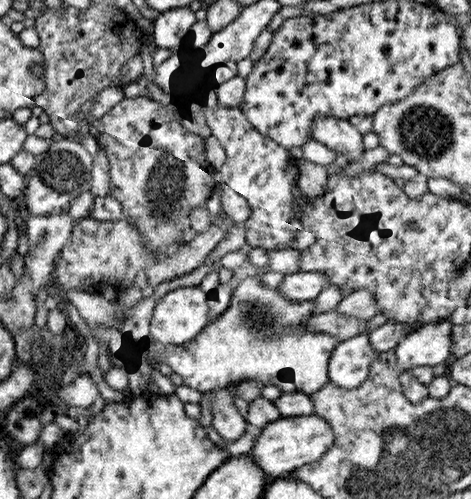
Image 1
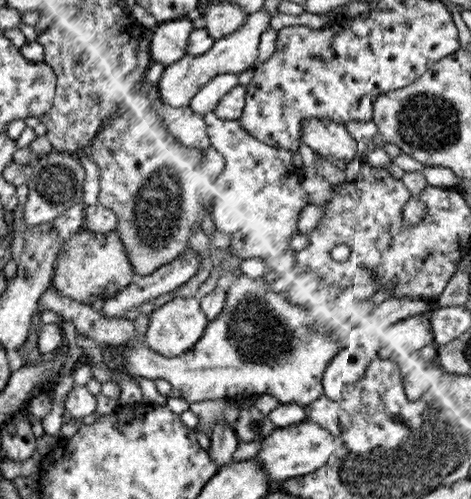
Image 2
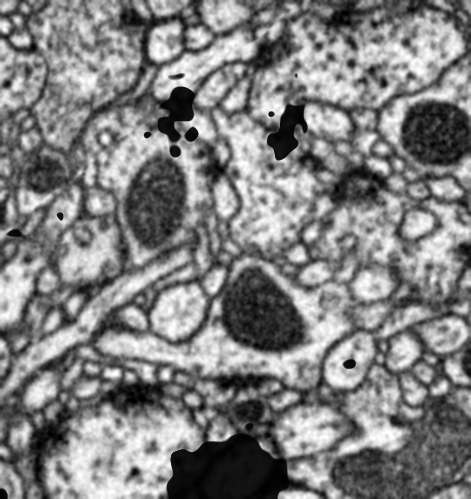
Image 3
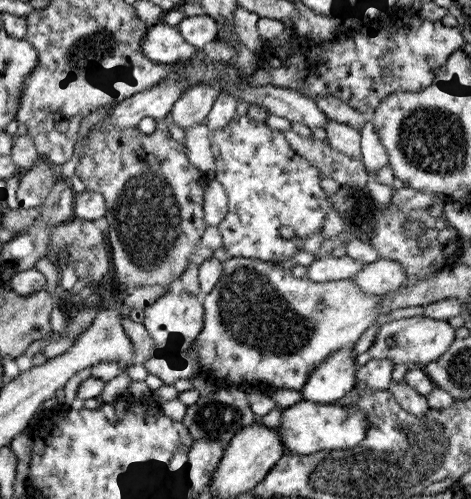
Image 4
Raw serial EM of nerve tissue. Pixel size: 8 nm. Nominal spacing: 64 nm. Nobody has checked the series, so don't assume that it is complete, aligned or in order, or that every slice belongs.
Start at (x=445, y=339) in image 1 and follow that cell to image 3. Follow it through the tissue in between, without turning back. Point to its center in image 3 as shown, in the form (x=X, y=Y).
(x=404, y=349)

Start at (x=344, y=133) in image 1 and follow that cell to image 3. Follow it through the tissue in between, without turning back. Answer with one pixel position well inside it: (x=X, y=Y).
(x=319, y=119)

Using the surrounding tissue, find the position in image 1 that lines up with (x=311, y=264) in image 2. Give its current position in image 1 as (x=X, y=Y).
(x=321, y=260)

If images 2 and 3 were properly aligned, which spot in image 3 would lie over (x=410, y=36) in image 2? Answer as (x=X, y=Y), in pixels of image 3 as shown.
(x=417, y=45)

